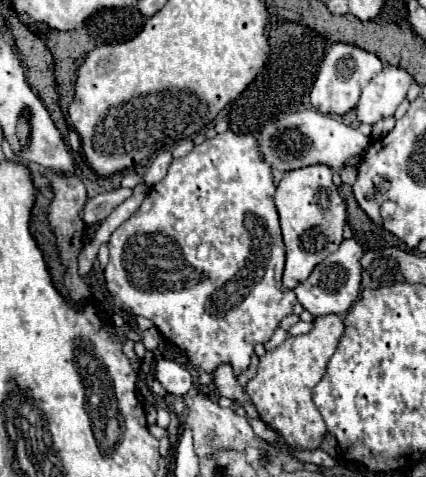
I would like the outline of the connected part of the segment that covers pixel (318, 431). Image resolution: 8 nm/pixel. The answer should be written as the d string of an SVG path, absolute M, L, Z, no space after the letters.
M320 316L314 328L302 336L290 336L274 350L260 356L256 376L246 384L246 392L256 406L260 420L280 434L296 450L316 450L326 436L326 424L312 402L312 388L322 380L328 360L344 336L344 322L340 316Z

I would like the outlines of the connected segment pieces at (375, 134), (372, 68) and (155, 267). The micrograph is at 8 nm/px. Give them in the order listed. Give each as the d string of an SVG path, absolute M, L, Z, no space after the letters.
M390 116L390 118L384 118L384 120L376 122L376 124L372 126L372 138L374 138L374 140L378 140L378 138L386 136L386 134L394 128L394 122L396 122L396 118L394 118L394 116Z
M332 44L328 54L324 56L324 62L320 66L320 74L310 90L310 104L322 112L322 114L332 114L332 116L342 116L348 110L352 110L360 98L360 90L380 72L382 62L378 56L350 46L350 44Z
M226 130L222 134L216 134L216 138L194 146L194 150L186 154L184 158L174 158L168 168L168 174L150 188L138 212L130 220L126 220L120 228L116 228L110 236L110 242L108 242L110 262L104 270L104 278L106 278L106 288L114 300L114 306L128 314L144 316L152 320L158 332L166 340L174 342L180 350L184 350L188 360L196 364L202 372L212 372L222 362L230 362L238 374L246 370L254 354L254 344L268 342L276 326L280 324L280 320L292 314L292 306L296 304L296 294L282 286L284 244L282 244L282 234L280 234L280 224L278 224L278 212L274 206L274 190L276 186L272 180L272 168L262 160L258 142L252 134L236 134L232 130Z

